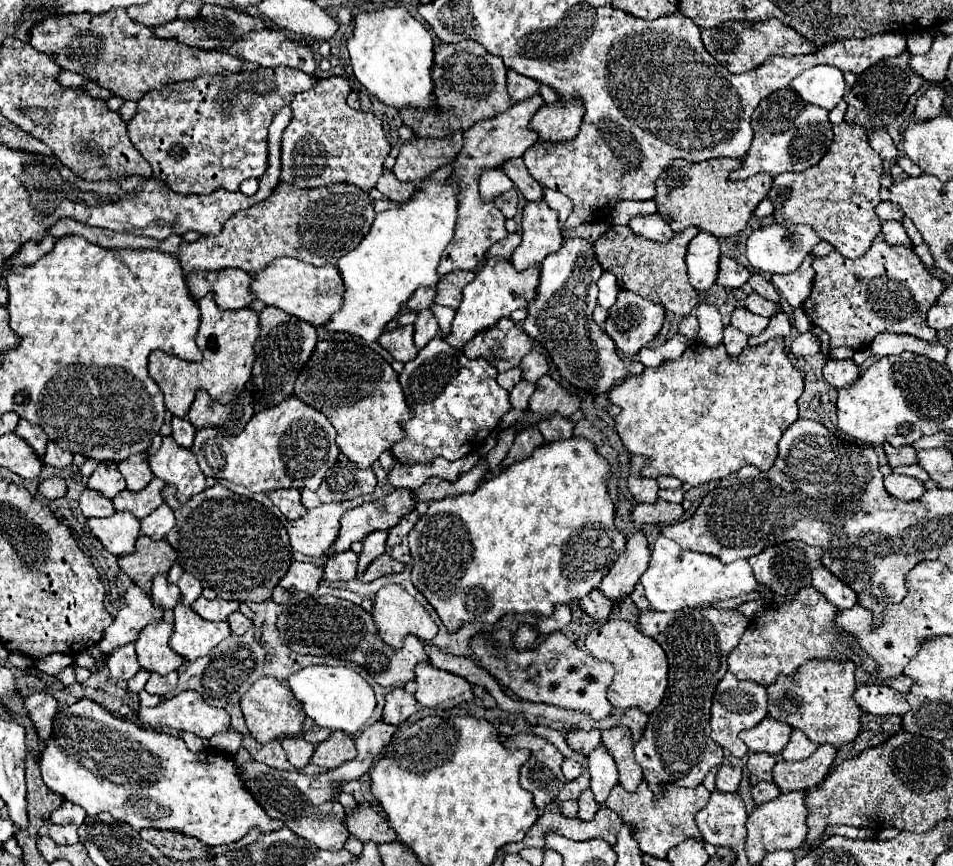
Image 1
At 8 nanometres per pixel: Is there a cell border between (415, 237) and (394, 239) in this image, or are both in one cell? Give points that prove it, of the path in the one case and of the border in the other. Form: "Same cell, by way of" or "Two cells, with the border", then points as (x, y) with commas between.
Same cell, by way of (406, 231)

